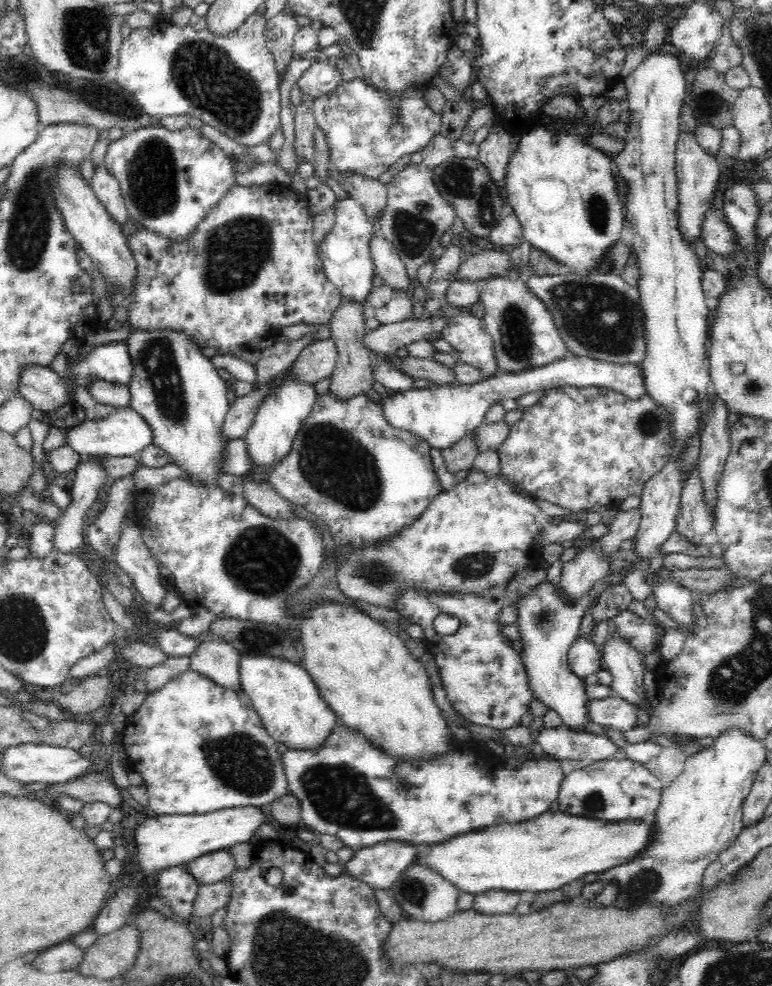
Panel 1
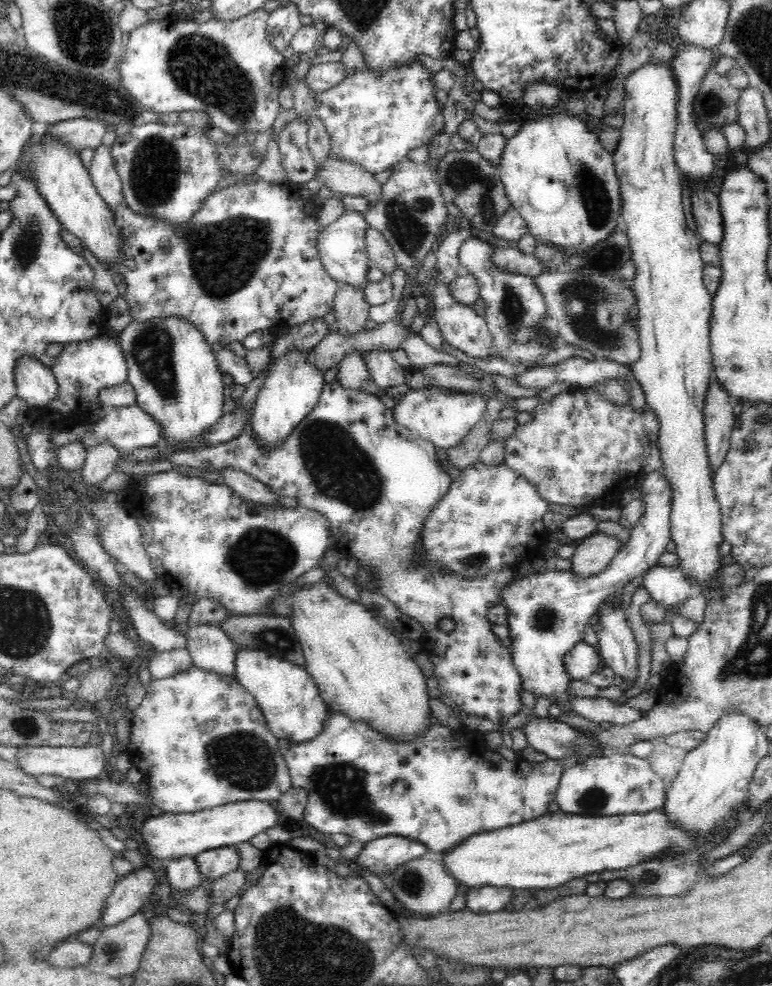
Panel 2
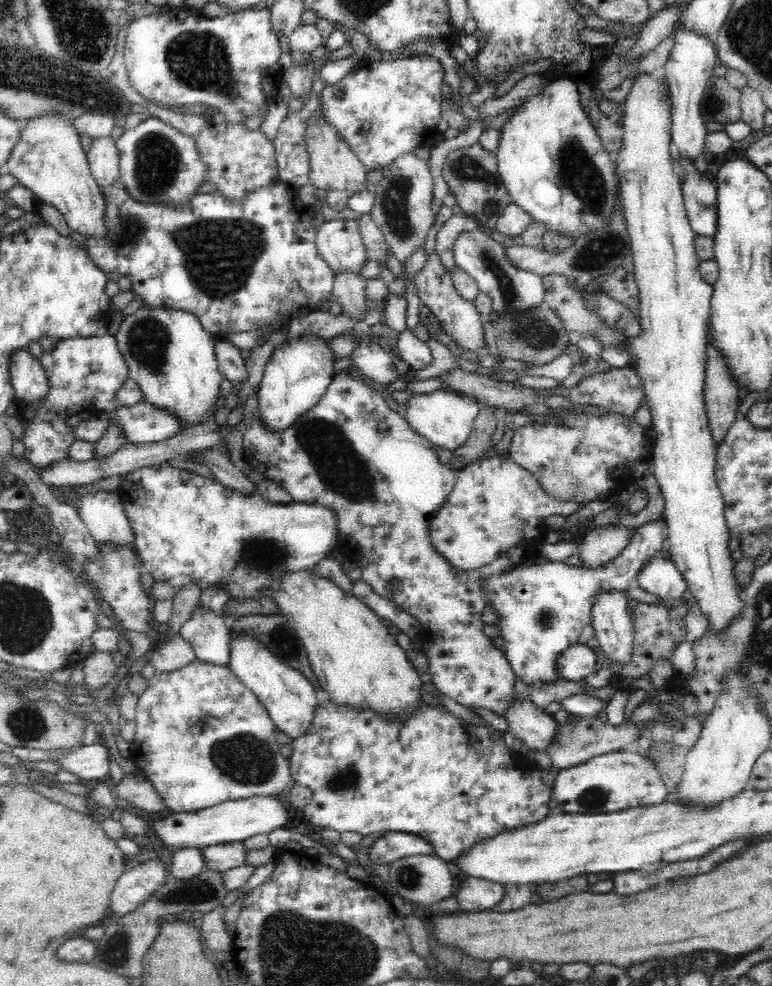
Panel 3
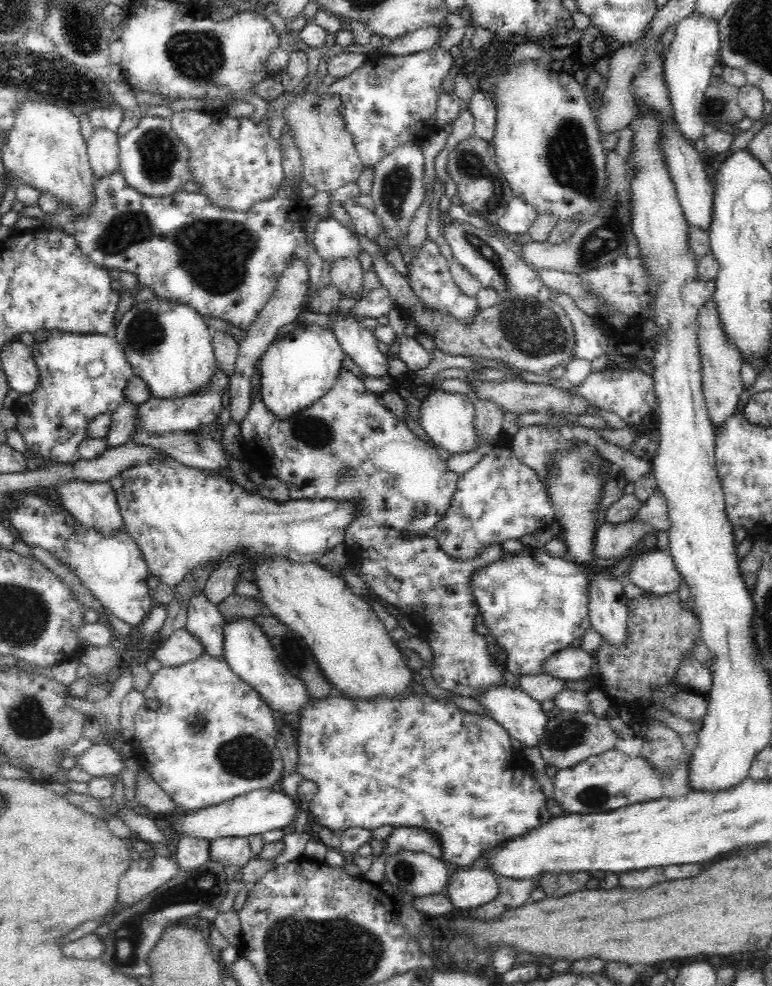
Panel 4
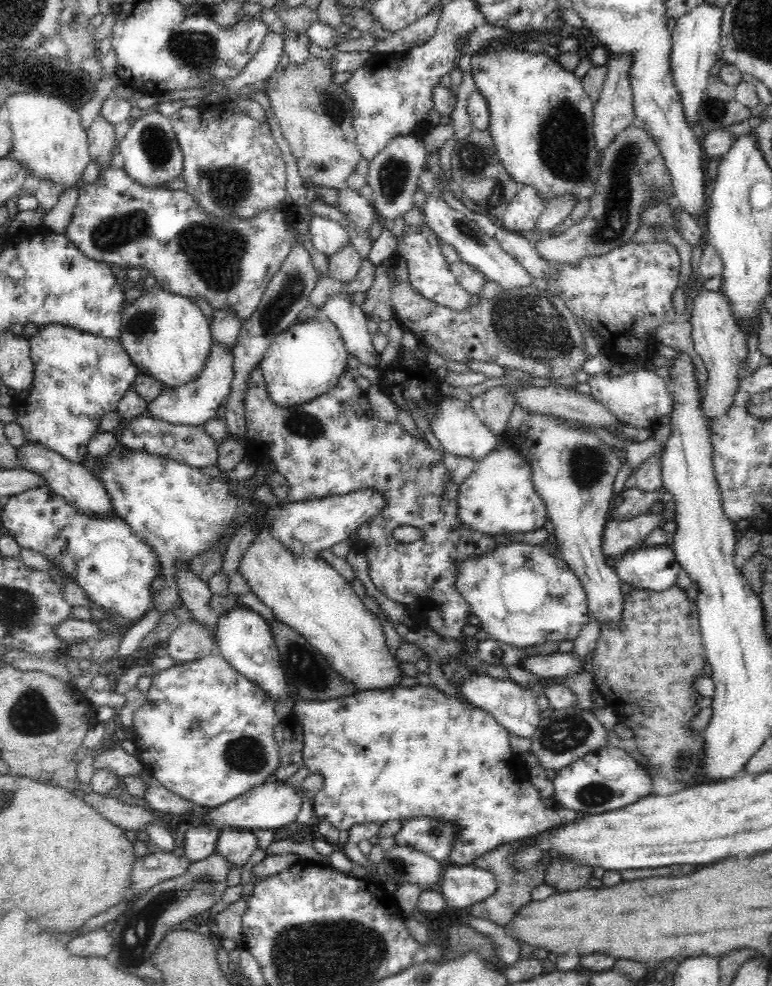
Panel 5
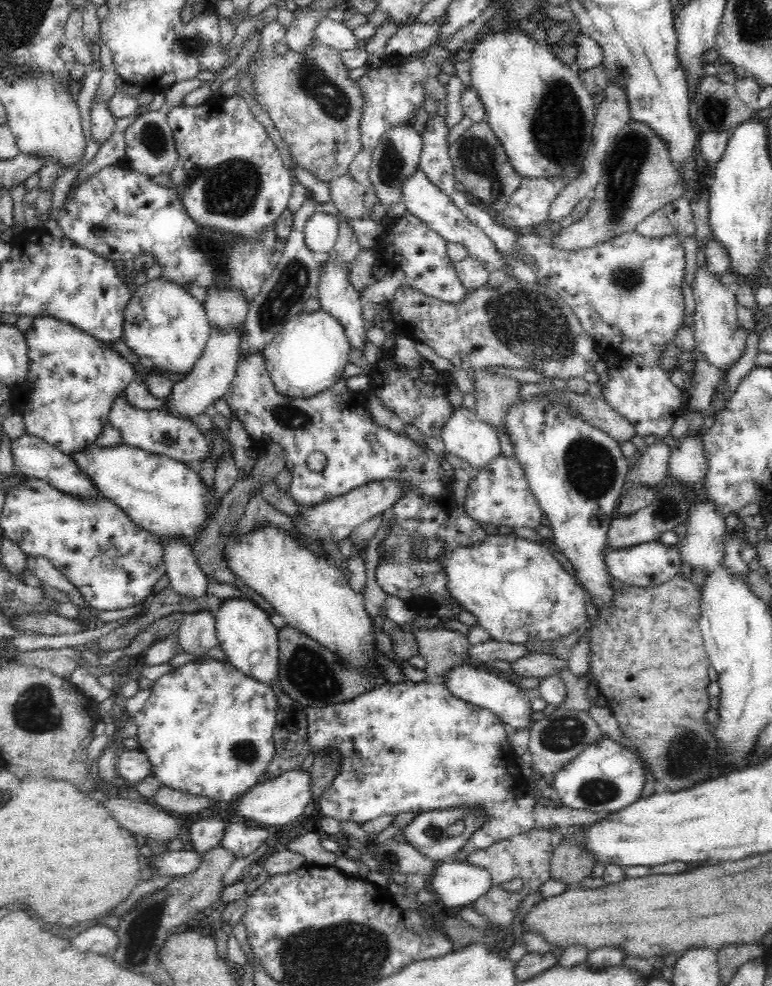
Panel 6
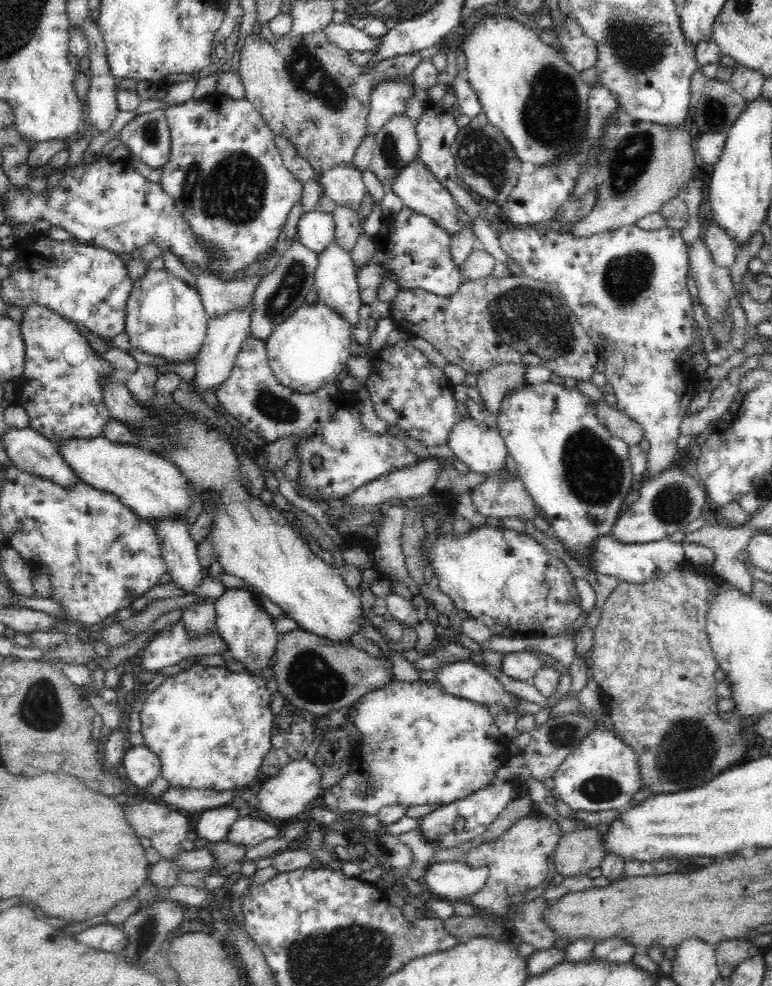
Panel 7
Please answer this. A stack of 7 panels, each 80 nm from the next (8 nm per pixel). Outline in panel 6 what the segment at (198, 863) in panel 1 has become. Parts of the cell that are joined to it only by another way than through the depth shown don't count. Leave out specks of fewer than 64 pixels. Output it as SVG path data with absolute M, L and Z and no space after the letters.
M230 821L225 825L220 846L228 850L235 859L247 858L268 838L269 832L265 828L252 828L242 821L238 824Z

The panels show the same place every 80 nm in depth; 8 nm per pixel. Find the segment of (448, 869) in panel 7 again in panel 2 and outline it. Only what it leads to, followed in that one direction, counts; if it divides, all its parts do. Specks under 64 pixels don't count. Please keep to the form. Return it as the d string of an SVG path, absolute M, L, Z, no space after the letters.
M498 886L470 889L466 896L466 906L472 912L500 912L506 910L514 899L514 892Z

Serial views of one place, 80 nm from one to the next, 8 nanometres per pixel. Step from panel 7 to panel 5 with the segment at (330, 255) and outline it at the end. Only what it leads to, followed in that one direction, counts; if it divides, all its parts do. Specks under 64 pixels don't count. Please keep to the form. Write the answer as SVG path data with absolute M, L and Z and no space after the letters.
M333 295L323 307L320 316L338 329L347 355L356 357L363 365L380 371L380 356L373 346L373 335L368 331L368 317L360 306L350 303L348 295Z

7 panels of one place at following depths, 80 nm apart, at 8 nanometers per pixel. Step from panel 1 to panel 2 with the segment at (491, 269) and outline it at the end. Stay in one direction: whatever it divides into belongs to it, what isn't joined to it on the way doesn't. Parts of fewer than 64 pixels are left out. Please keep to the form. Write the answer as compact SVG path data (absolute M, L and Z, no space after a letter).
M493 248L493 252L490 252L490 263L498 269L527 277L540 276L545 272L542 263L534 255L524 255L514 248Z

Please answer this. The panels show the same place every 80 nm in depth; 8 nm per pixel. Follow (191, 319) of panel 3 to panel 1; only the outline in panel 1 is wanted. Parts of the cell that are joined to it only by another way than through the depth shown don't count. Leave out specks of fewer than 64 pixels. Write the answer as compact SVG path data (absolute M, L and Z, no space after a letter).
M136 329L125 342L131 364L134 365L134 376L131 377L129 388L129 408L137 412L150 427L150 444L164 451L170 457L170 462L186 473L183 480L197 482L197 485L204 485L206 488L220 488L218 479L226 474L222 469L223 453L230 442L222 432L231 406L226 397L228 382L220 378L212 360L200 354L199 347L194 346L193 338L190 338L189 334L171 329L152 329L152 332L140 332L140 329Z

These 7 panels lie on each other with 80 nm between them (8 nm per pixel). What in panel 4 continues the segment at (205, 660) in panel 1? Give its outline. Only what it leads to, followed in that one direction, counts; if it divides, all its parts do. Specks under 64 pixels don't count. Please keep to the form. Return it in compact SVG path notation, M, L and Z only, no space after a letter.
M203 592L190 599L186 631L202 643L202 655L223 658L223 629L226 626L223 614Z

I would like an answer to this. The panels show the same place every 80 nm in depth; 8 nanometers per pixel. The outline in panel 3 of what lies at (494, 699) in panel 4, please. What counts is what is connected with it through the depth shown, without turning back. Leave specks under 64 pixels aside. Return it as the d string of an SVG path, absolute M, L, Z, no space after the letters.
M515 700L503 714L515 738L521 738L529 751L547 751L553 743L559 723L531 700Z

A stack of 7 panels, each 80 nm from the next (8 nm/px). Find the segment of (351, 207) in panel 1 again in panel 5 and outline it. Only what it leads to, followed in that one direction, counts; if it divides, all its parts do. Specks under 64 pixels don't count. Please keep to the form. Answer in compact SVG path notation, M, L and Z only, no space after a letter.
M312 216L309 231L312 234L313 245L322 257L329 258L338 249L352 245L349 232L338 221L326 217Z

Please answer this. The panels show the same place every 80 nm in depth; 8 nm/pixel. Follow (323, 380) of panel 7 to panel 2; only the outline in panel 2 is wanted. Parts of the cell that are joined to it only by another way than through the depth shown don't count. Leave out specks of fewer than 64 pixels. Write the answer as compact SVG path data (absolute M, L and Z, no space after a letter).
M290 352L270 368L264 388L257 394L253 404L251 426L248 431L252 433L254 441L262 451L270 452L281 447L289 434L302 424L302 420L305 420L312 410L315 410L324 386L323 374L311 365L311 360L313 356L310 356L310 352Z

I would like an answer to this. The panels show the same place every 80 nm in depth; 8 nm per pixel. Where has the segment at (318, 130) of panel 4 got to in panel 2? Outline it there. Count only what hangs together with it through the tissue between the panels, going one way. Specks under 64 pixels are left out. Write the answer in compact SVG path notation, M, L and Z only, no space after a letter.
M328 158L322 172L318 172L318 178L336 193L346 194L364 199L368 207L374 206L382 198L381 183L375 179L375 175L366 172L358 163L352 161Z

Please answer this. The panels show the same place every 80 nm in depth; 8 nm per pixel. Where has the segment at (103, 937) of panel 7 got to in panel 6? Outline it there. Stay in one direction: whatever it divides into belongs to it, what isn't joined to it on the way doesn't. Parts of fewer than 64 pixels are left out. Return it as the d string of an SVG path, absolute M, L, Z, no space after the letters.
M96 924L72 938L72 946L80 952L98 952L100 956L111 956L118 946L114 930L103 924Z

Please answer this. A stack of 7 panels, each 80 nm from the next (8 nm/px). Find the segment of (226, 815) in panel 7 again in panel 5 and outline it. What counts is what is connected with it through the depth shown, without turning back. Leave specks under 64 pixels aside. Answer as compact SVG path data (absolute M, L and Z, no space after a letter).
M207 826L190 828L184 838L184 855L191 864L196 864L215 854L219 832Z

